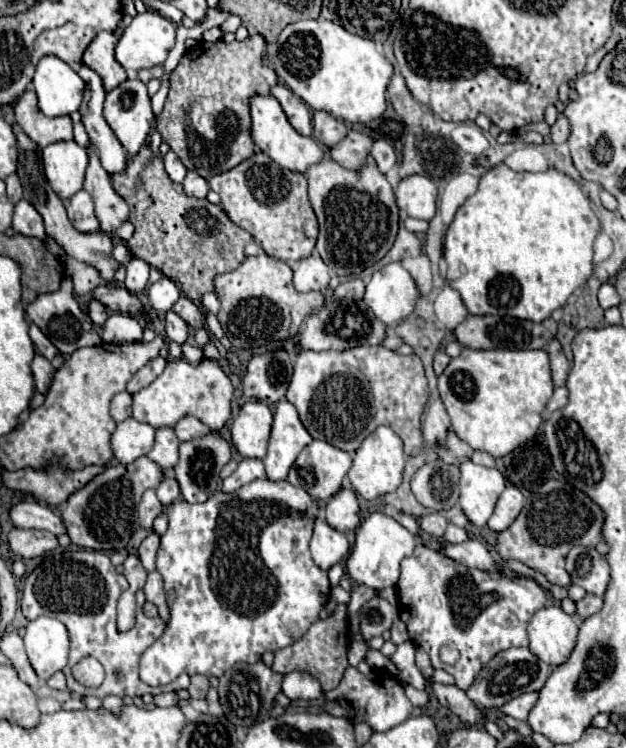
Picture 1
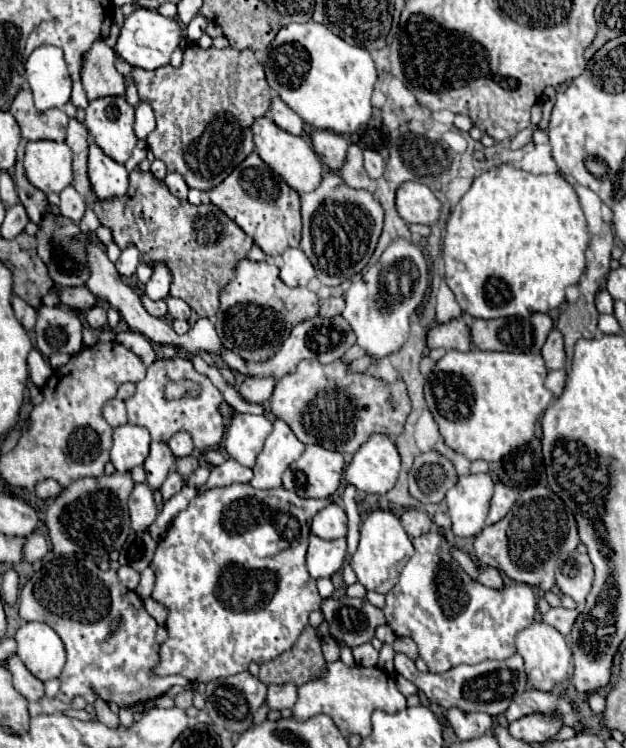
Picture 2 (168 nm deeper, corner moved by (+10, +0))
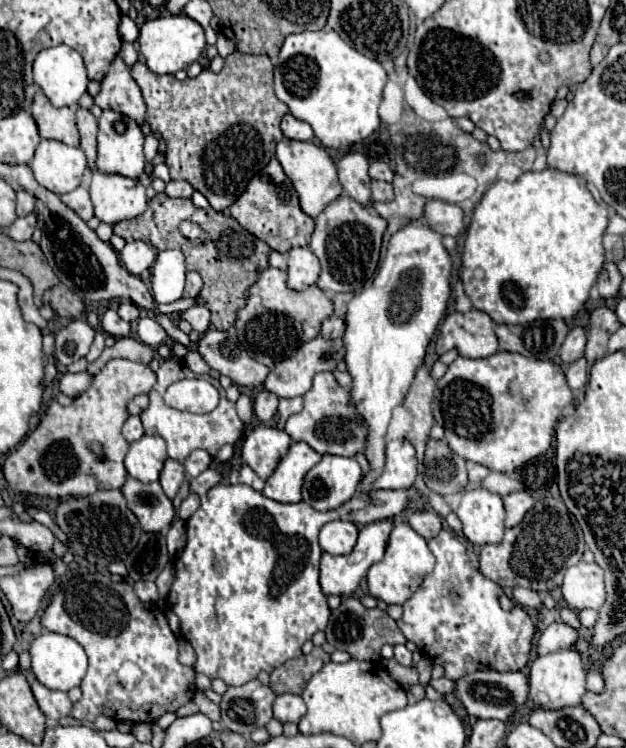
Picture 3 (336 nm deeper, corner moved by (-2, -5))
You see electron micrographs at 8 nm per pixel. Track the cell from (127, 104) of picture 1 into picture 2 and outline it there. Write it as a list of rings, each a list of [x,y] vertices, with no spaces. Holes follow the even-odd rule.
[[[124,95],[100,97],[86,107],[86,127],[100,149],[118,163],[126,163],[136,147],[134,107]]]

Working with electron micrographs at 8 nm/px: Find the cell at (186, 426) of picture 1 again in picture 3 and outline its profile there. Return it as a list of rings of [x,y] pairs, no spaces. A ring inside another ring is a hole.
[[[196,450],[192,452],[186,462],[184,462],[184,468],[186,468],[186,474],[188,478],[196,478],[200,472],[204,472],[206,468],[210,468],[210,462],[212,462],[212,456],[206,452],[206,450]]]

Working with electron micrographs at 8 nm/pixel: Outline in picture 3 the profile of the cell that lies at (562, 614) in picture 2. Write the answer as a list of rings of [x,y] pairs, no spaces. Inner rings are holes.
[[[552,622],[544,632],[542,636],[538,638],[538,646],[536,646],[536,654],[538,656],[544,656],[544,654],[550,654],[550,652],[560,652],[564,648],[570,648],[574,646],[574,642],[578,640],[578,632],[566,624],[558,624],[558,622]]]

